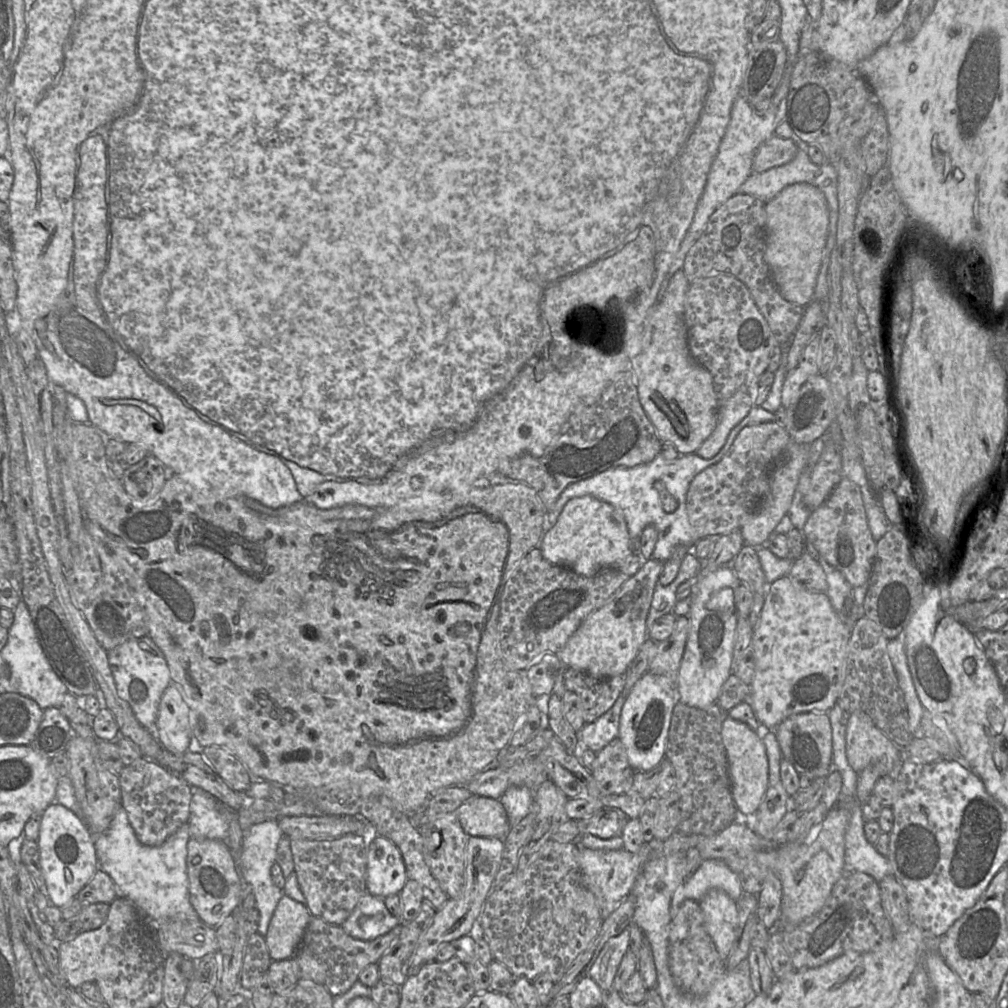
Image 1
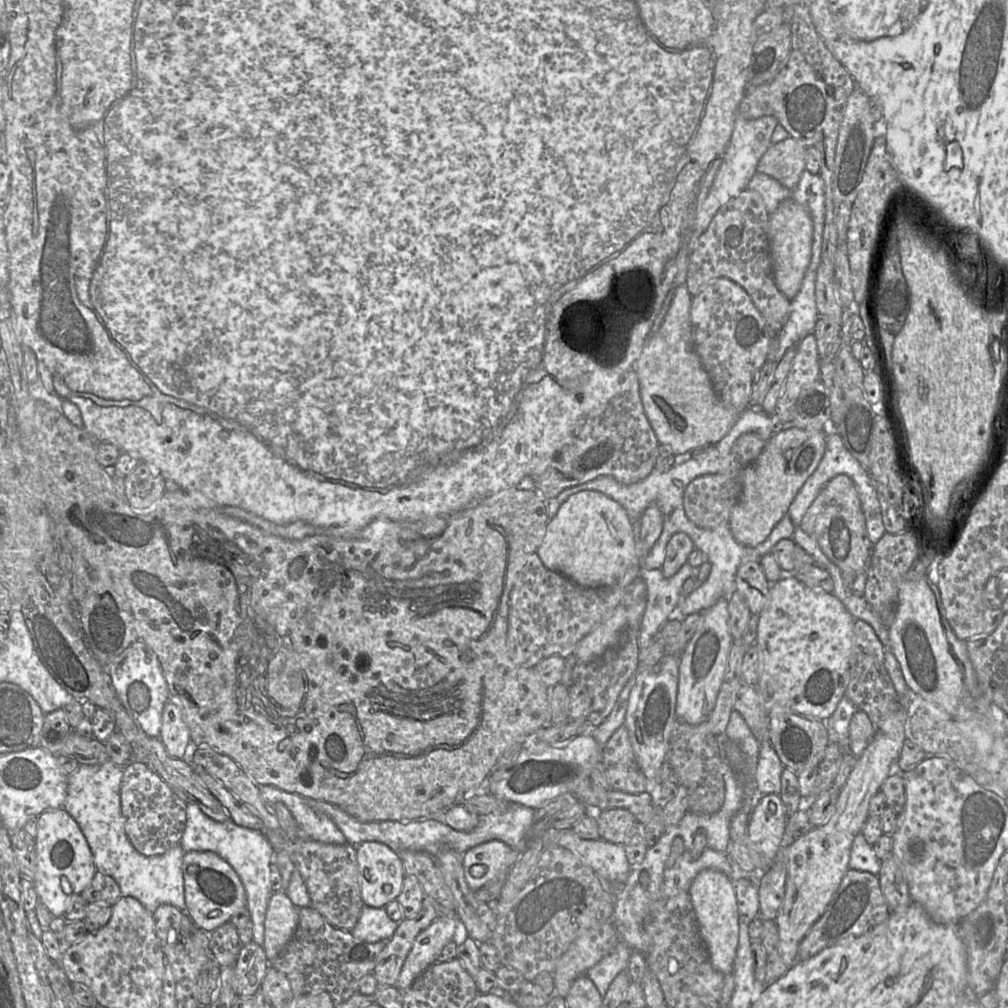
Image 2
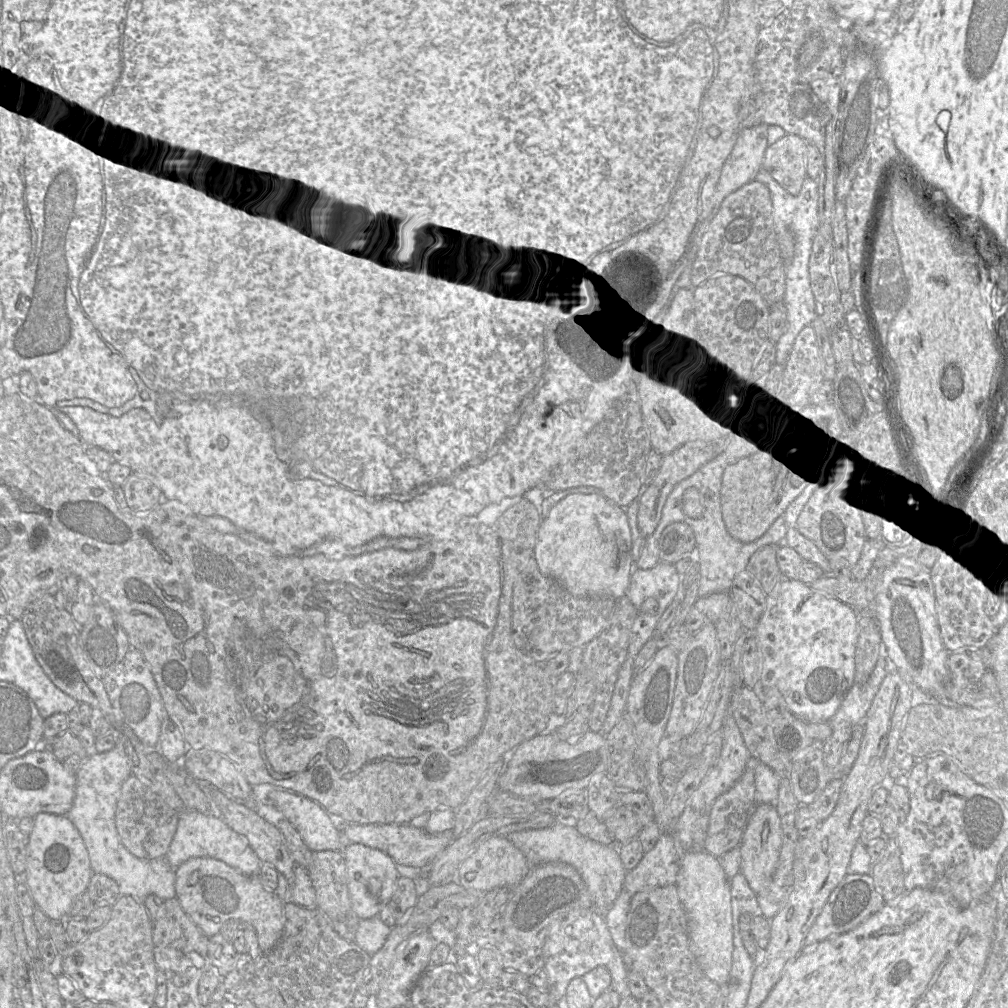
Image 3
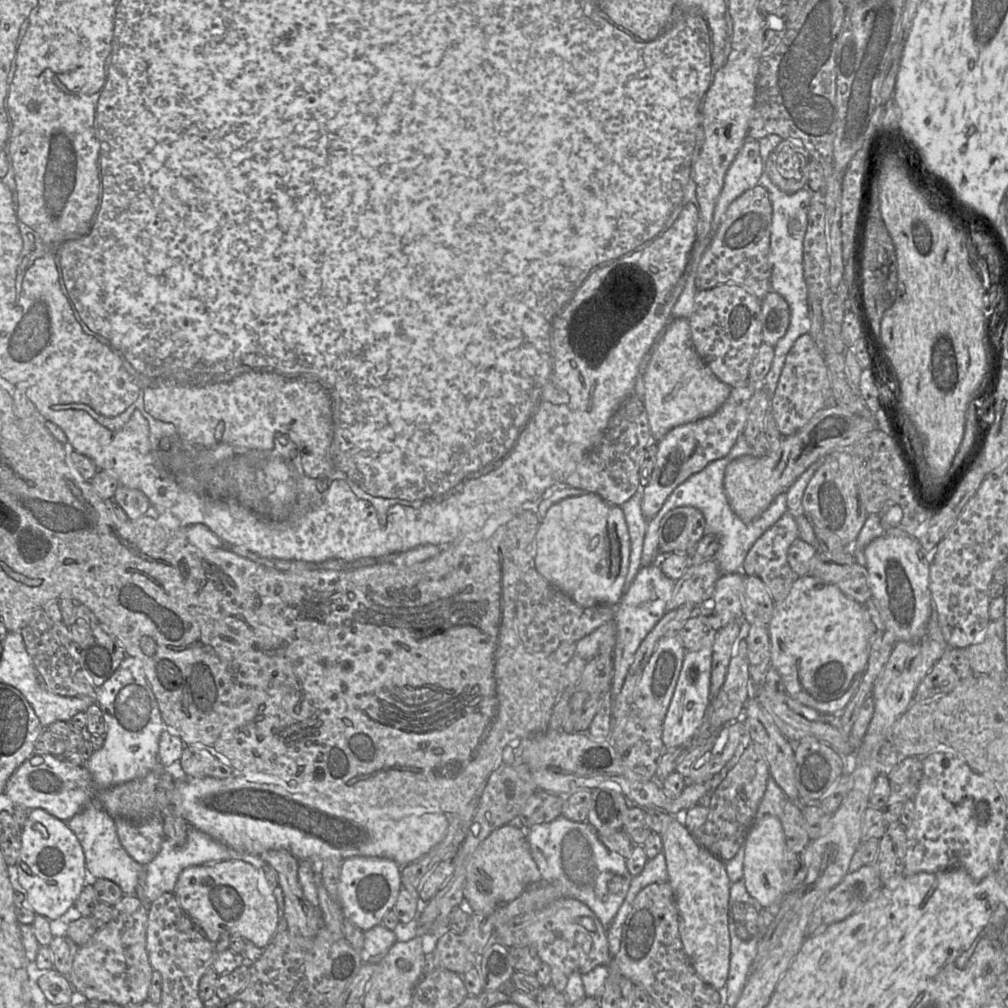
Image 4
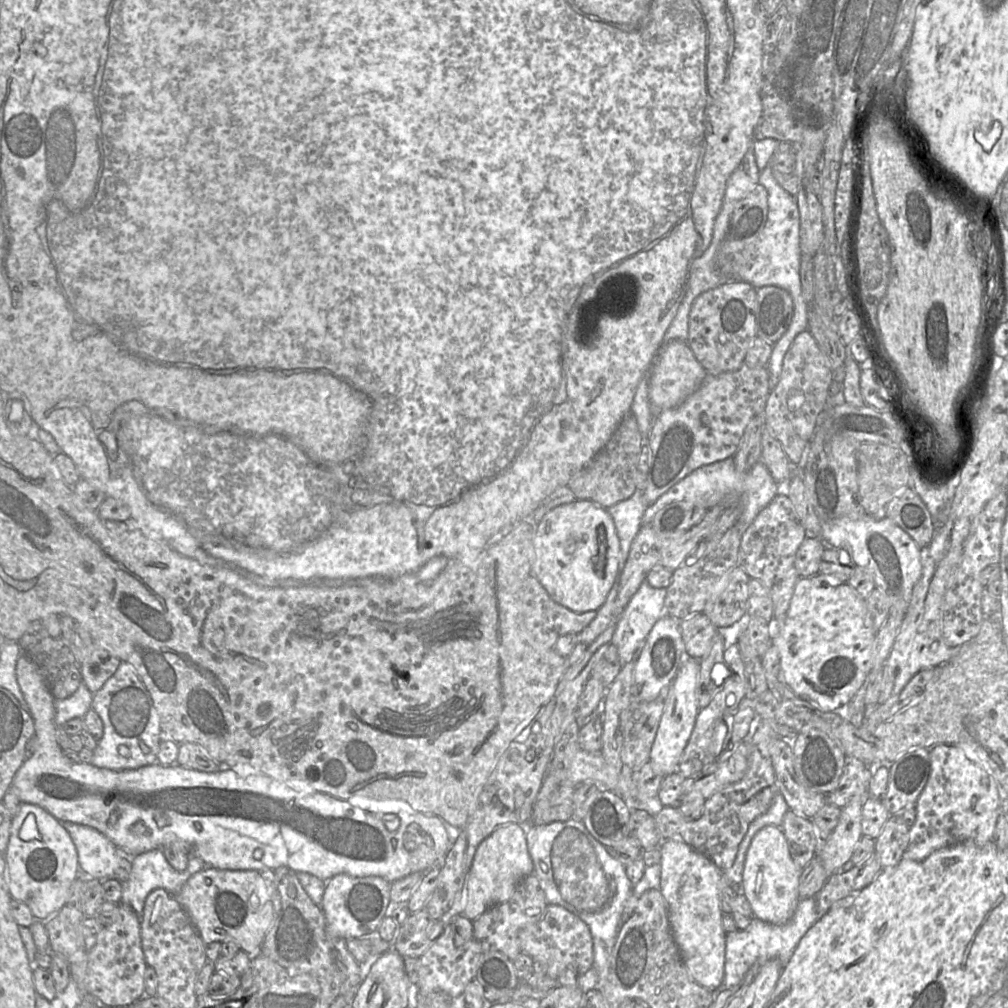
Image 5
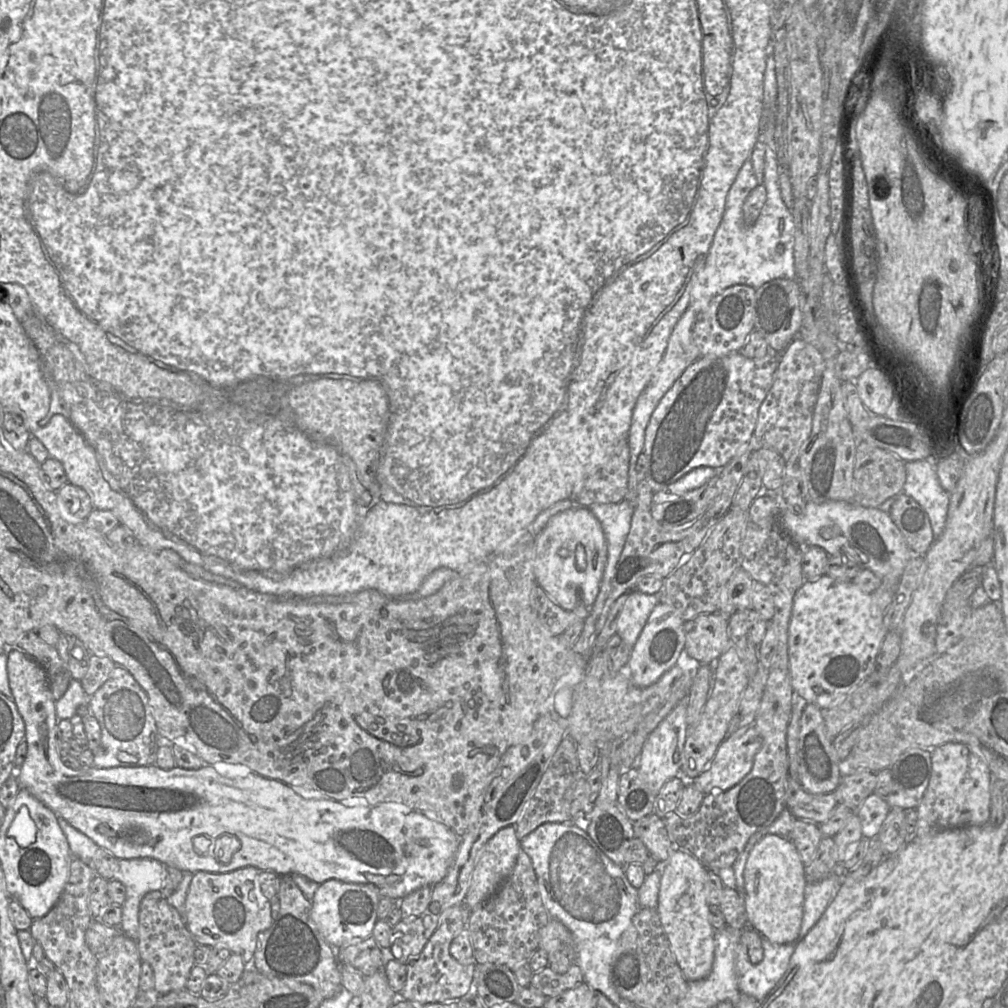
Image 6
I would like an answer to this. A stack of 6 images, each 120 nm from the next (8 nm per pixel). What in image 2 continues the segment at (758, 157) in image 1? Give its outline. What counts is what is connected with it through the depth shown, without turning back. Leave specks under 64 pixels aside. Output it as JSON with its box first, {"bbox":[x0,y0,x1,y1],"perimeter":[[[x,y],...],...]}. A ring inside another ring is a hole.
{"bbox":[757,137,806,190],"perimeter":[[[788,137],[770,145],[757,165],[757,172],[779,181],[789,190],[794,190],[806,170],[806,147],[797,139]]]}

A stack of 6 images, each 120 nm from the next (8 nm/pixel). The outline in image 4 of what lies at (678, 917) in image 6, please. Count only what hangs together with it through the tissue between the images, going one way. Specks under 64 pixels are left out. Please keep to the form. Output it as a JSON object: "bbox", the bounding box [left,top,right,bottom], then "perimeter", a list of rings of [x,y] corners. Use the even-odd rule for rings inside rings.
{"bbox":[660,816,731,990],"perimeter":[[[672,816],[667,829],[660,835],[663,842],[662,852],[665,854],[668,883],[672,887],[679,912],[679,934],[684,952],[688,956],[698,976],[715,990],[725,987],[731,956],[731,940],[729,934],[729,899],[731,882],[728,878],[725,862],[702,847],[685,827],[681,816]]]}

